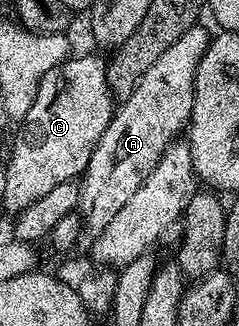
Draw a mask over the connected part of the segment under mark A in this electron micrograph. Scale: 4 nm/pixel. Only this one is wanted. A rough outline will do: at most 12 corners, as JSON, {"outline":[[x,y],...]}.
{"outline":[[191,26],[120,102],[79,178],[86,242],[193,116]]}

